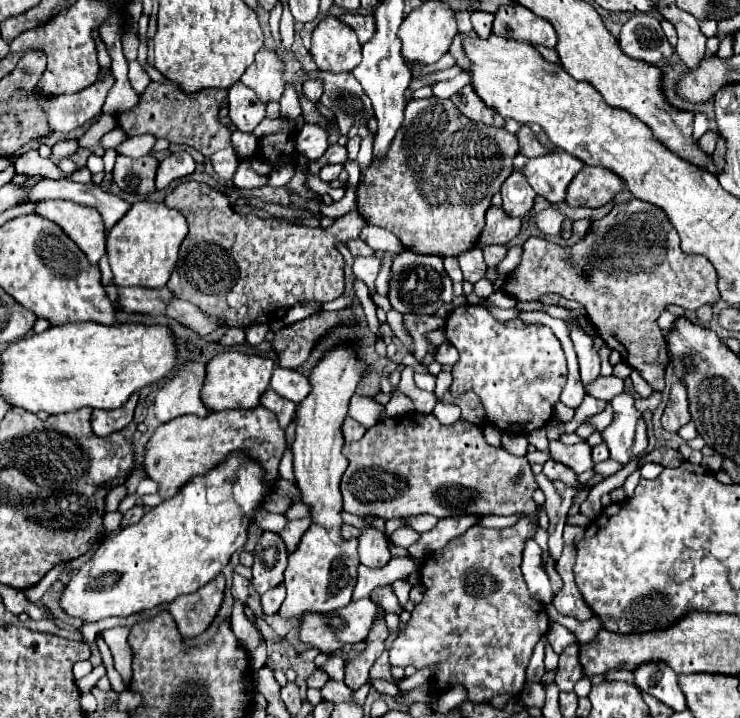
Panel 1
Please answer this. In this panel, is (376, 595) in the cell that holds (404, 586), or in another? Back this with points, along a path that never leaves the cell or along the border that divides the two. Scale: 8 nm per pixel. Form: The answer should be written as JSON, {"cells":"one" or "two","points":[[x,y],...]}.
{"cells":"two","points":[[392,585],[394,593],[396,594],[396,597],[398,598],[400,605],[402,606]]}

